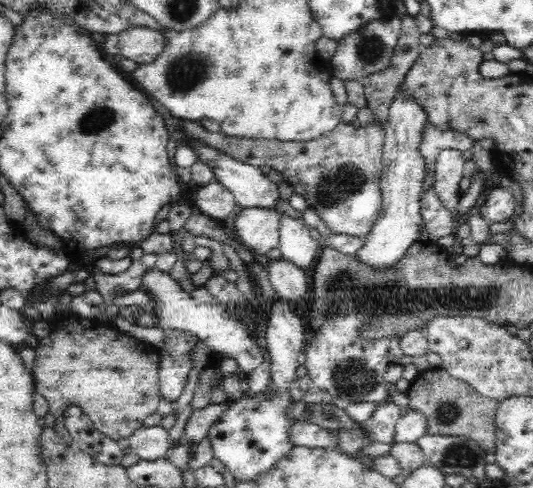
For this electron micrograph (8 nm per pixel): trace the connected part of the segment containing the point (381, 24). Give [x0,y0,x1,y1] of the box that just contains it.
[332,18,400,79]

